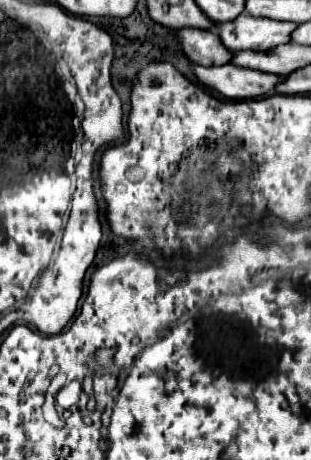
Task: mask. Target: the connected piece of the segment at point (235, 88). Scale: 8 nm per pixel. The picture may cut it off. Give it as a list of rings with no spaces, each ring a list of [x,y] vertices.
[[[195,64],[193,70],[203,84],[215,88],[225,98],[233,98],[233,100],[275,94],[275,86],[283,80],[283,76],[249,70],[235,64],[213,66],[213,68],[201,68]]]

